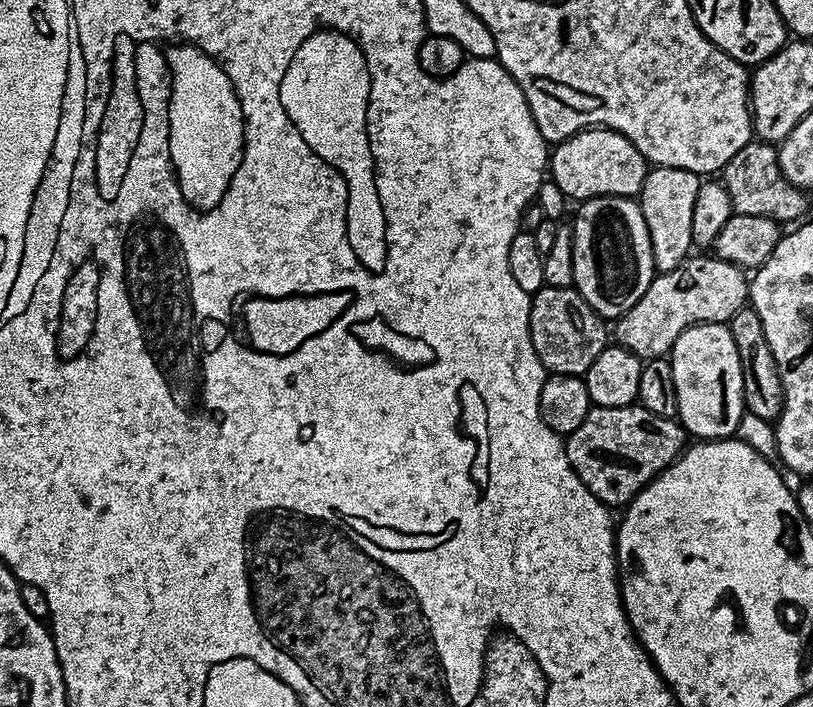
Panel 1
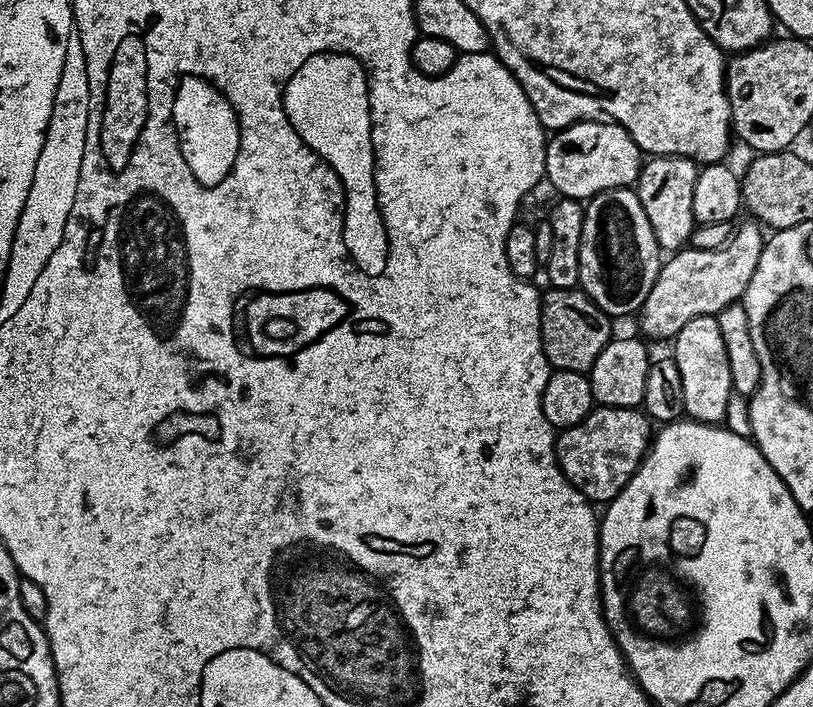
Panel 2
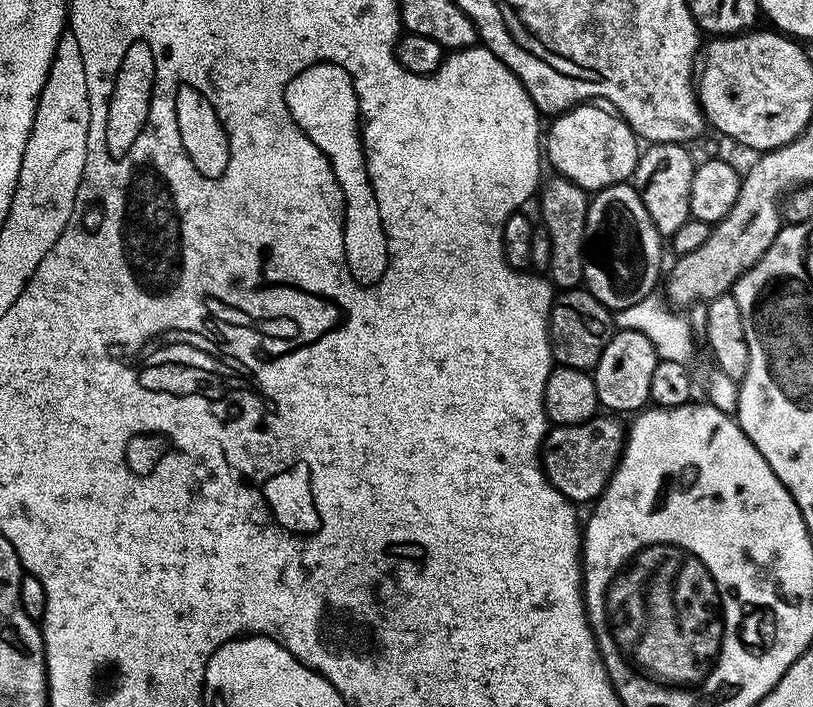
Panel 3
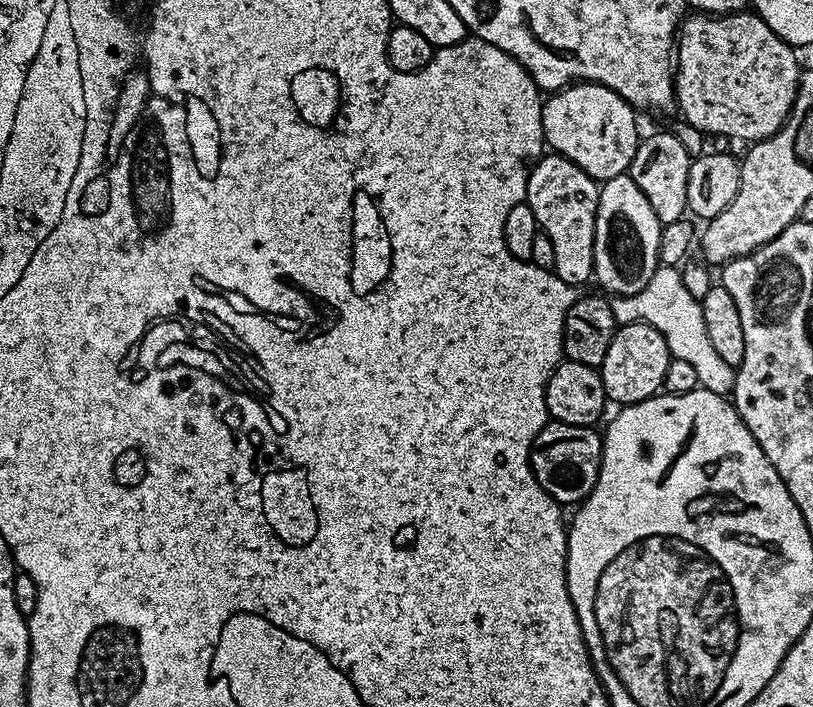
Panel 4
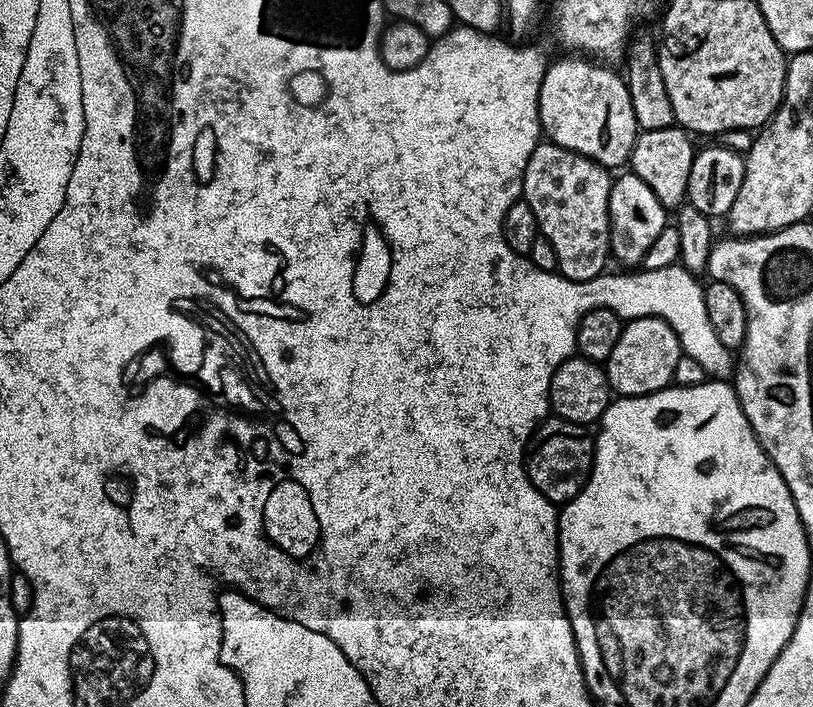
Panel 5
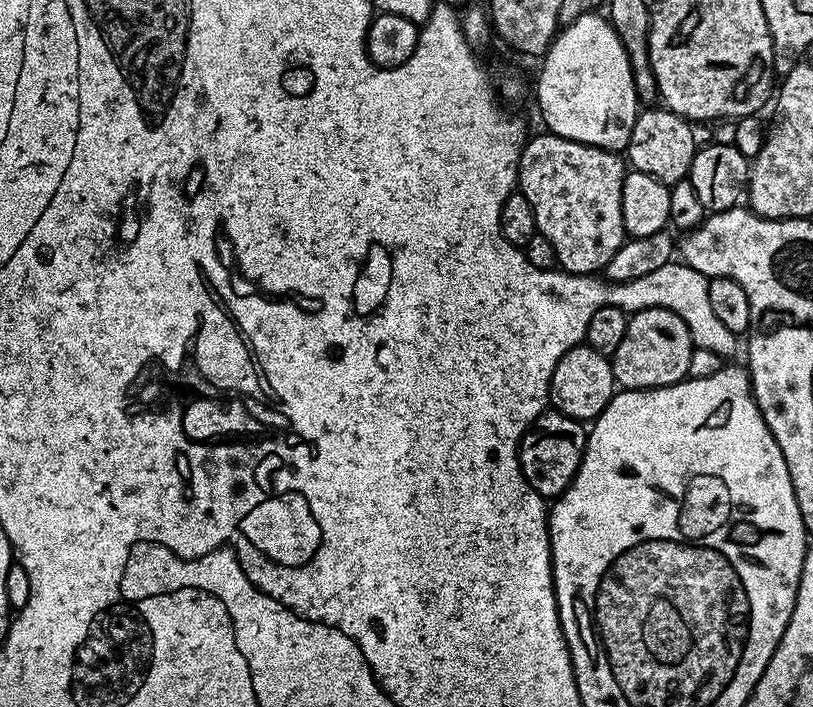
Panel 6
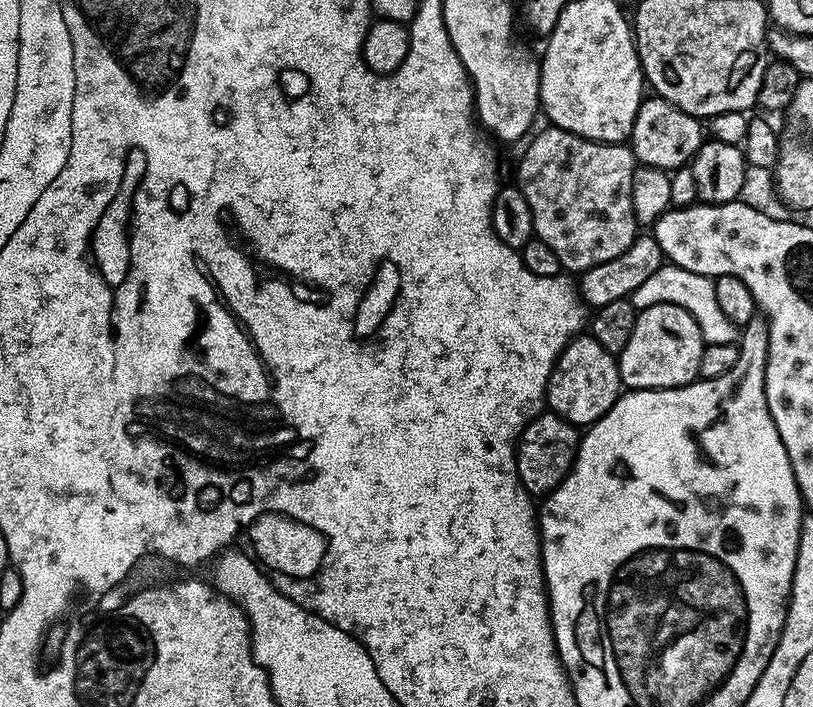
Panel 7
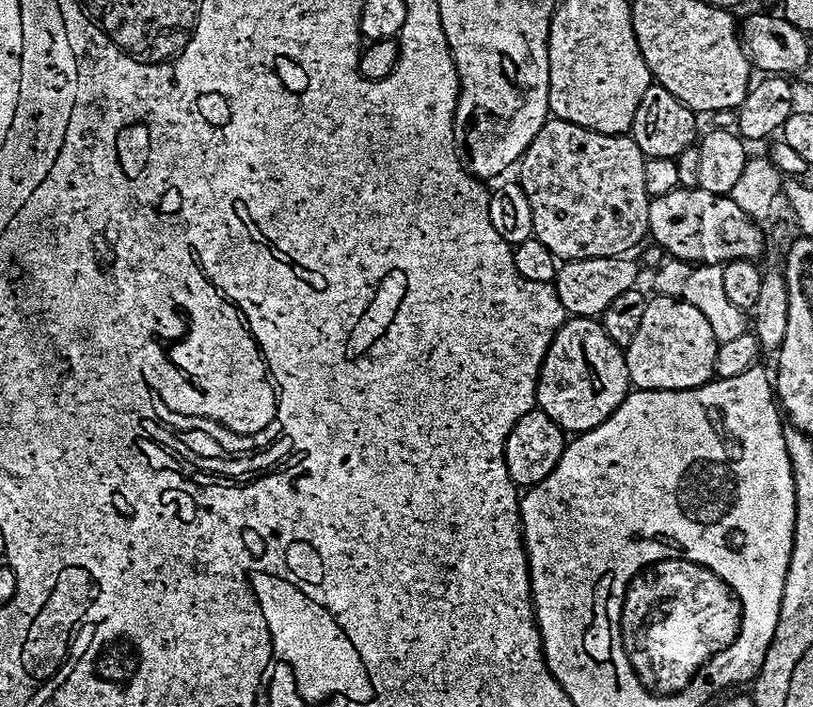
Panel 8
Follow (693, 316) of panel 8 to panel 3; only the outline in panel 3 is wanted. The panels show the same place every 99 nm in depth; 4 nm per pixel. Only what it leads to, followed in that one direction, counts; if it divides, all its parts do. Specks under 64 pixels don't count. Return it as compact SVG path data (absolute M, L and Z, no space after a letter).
M620 330L613 334L594 369L599 407L612 414L639 413L649 403L650 378L654 375L657 359L654 346L646 334L634 330Z

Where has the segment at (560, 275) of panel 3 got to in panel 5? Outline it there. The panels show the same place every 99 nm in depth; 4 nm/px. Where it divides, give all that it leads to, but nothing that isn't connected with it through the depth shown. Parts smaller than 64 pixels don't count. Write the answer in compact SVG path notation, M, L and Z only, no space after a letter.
M551 142L537 144L536 149L532 151L530 158L526 162L522 199L530 206L530 210L534 210L534 218L536 219L539 235L545 236L550 242L550 246L554 246L554 254L558 254L556 266L559 275L565 276L567 280L589 280L590 278L601 275L607 269L604 267L610 264L610 253L612 251L612 247L610 246L610 190L612 189L613 179L613 173L609 169L602 167L598 162L594 162L574 150L566 150L562 146Z

